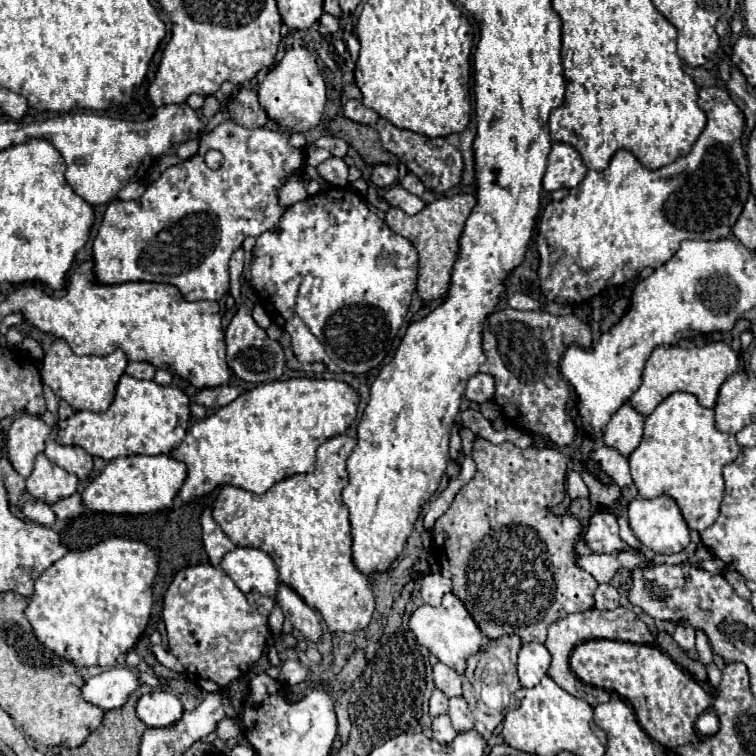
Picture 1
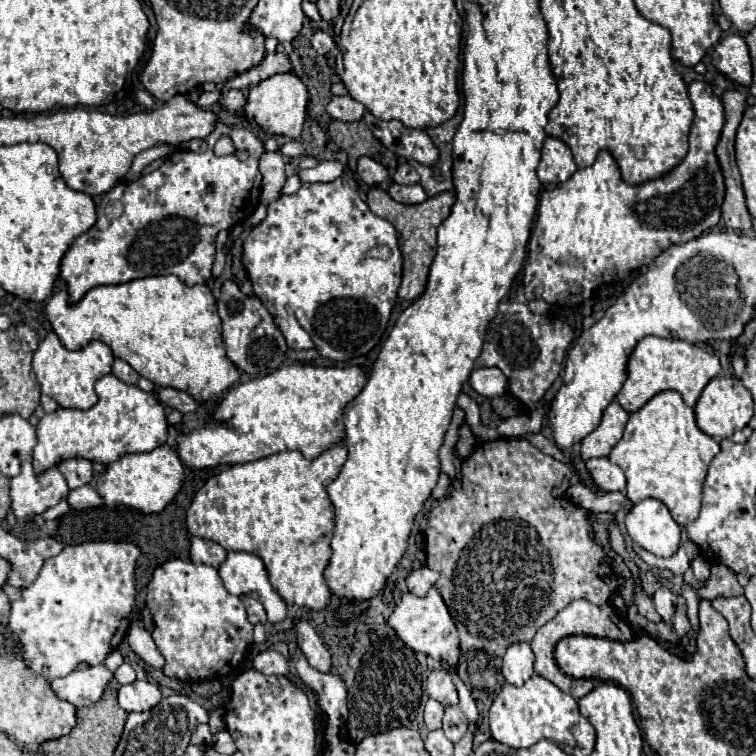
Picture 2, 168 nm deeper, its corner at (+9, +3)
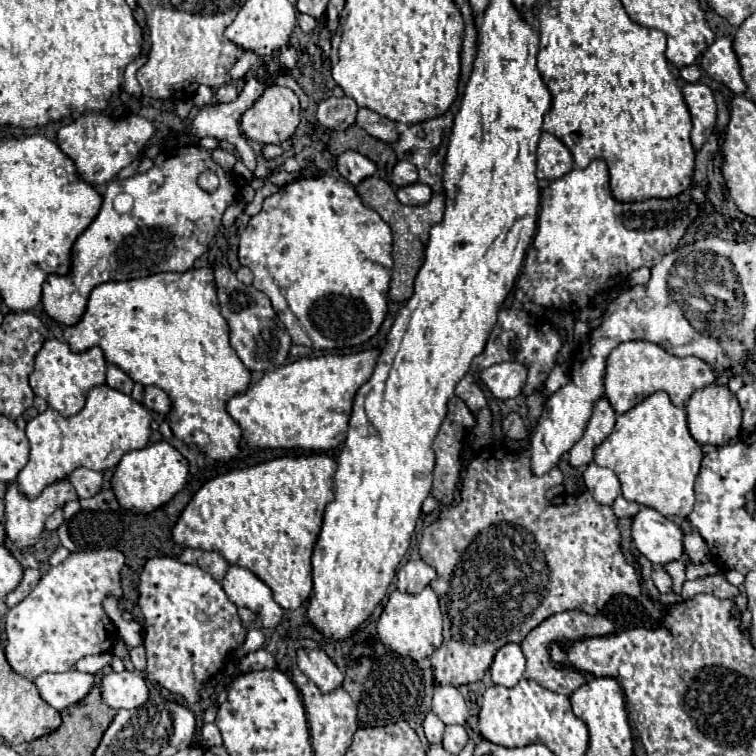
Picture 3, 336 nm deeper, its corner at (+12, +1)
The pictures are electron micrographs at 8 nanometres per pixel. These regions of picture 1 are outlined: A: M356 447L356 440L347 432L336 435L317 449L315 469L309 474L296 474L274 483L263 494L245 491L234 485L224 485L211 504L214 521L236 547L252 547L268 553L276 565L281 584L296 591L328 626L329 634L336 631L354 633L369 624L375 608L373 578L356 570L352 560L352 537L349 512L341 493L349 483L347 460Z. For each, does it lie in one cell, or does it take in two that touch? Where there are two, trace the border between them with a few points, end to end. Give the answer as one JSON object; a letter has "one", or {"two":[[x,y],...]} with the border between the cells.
{"A":"one"}

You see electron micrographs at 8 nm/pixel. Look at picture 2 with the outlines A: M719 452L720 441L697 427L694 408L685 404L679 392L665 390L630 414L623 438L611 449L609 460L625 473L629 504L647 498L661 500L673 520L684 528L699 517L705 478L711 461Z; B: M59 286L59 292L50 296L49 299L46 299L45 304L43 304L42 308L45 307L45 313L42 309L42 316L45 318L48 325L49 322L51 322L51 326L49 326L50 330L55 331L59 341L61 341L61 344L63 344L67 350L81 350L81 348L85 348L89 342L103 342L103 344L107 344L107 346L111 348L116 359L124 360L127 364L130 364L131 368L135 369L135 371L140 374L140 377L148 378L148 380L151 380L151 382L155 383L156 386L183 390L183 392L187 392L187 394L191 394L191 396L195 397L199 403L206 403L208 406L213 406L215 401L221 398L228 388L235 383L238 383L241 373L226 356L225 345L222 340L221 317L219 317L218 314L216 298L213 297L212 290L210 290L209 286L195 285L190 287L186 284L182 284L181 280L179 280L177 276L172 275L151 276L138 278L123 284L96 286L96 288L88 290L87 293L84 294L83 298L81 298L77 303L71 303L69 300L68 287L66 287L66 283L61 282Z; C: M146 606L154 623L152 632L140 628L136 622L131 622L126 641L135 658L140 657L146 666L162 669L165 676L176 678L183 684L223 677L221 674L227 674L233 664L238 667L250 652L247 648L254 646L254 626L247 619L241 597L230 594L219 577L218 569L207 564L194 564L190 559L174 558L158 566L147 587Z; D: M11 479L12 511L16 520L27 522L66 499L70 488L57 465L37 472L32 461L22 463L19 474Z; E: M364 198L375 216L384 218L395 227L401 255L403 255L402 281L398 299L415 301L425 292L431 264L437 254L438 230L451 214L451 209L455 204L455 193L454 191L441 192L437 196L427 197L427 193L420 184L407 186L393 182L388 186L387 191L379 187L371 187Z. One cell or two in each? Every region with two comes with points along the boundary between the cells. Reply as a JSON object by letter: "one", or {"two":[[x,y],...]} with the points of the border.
{"A":"one","B":"one","C":{"two":[[151,632],[154,644],[163,656],[162,668]]},"D":"one","E":{"two":[[386,191],[391,198],[405,204],[419,203],[428,197]]}}

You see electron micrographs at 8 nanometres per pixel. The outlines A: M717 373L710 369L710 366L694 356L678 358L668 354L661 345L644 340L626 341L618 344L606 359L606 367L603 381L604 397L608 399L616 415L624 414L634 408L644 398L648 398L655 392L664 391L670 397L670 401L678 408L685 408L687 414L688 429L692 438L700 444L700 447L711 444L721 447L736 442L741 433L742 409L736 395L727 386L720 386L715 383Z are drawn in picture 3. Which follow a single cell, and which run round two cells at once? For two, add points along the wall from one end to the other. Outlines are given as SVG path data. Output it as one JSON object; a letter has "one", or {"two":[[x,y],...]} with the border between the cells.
{"A":{"two":[[714,383],[697,389],[687,399],[685,407]]}}

